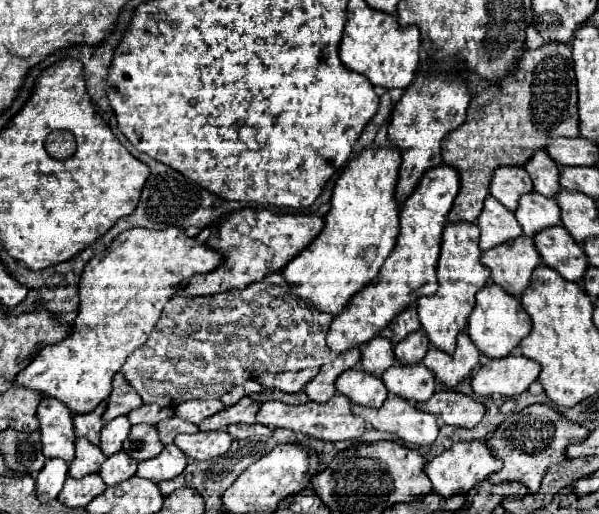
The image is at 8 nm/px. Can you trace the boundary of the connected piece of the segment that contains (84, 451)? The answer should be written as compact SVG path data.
M76 439L76 457L70 463L68 475L72 479L82 479L90 473L98 473L100 465L104 463L104 455L100 451L100 447L86 443L86 439Z

